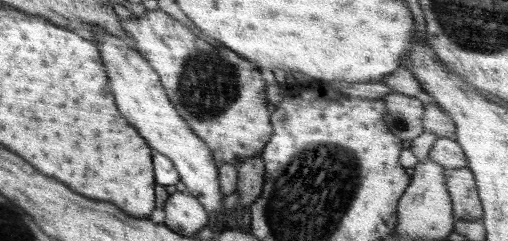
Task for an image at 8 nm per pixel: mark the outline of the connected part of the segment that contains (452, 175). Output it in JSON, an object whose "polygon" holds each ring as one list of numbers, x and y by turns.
{"polygon":[[459,168,444,169,443,175,452,201,454,221,482,219,483,208,474,173,469,168]]}

